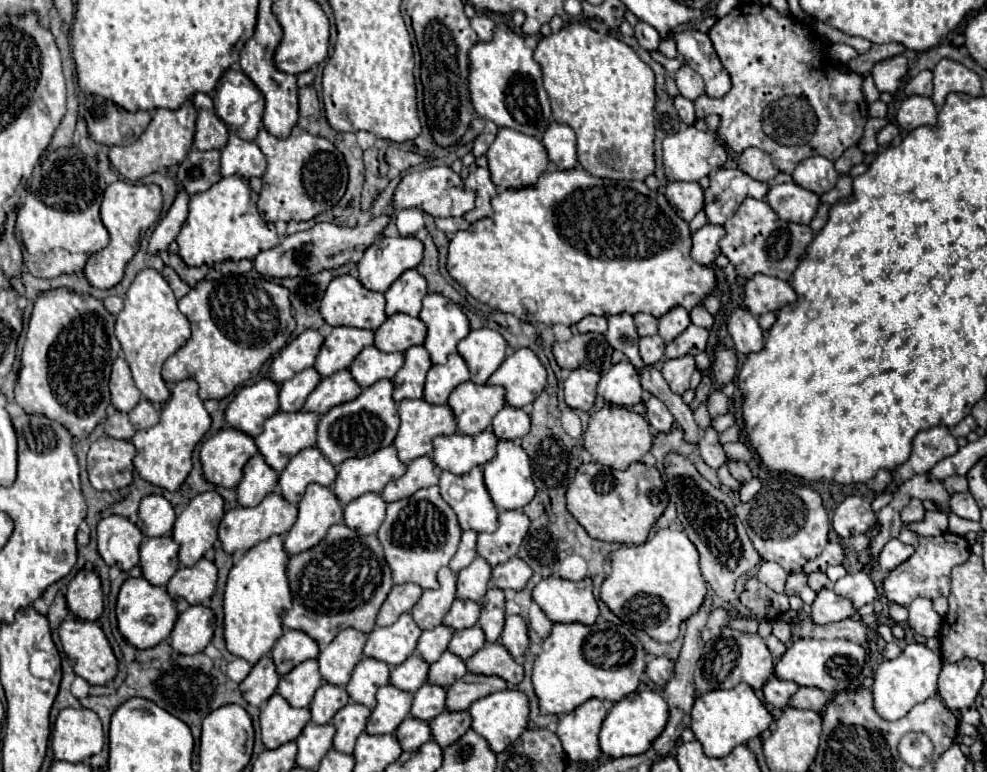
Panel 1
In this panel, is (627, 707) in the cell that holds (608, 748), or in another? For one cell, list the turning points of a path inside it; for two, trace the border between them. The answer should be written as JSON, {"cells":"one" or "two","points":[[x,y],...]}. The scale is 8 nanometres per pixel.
{"cells":"one","points":[[618,742]]}

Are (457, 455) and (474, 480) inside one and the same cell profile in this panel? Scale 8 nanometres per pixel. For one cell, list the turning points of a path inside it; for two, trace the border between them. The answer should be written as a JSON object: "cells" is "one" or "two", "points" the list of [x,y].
{"cells":"two","points":[[440,470],[447,470],[453,472],[454,474],[462,475],[470,472],[470,470],[474,468],[474,466],[482,467]]}

